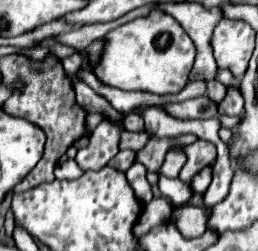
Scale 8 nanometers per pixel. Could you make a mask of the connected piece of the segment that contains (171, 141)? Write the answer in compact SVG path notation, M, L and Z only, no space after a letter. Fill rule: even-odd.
M186 134L175 138L151 137L150 141L136 155L138 160L149 172L157 172L164 162L168 150L173 146L186 146L194 143L197 137L193 134Z

